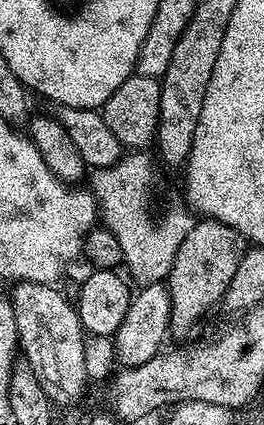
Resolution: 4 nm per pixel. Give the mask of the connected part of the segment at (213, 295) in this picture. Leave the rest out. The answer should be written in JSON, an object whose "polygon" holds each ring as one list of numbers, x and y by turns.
{"polygon":[[203,218,198,222,202,223,193,224,188,237,181,242,168,278,171,336,188,334,197,325,198,319,221,304,222,294,236,273,236,265,240,265,248,250,247,239,236,229,215,219]]}

